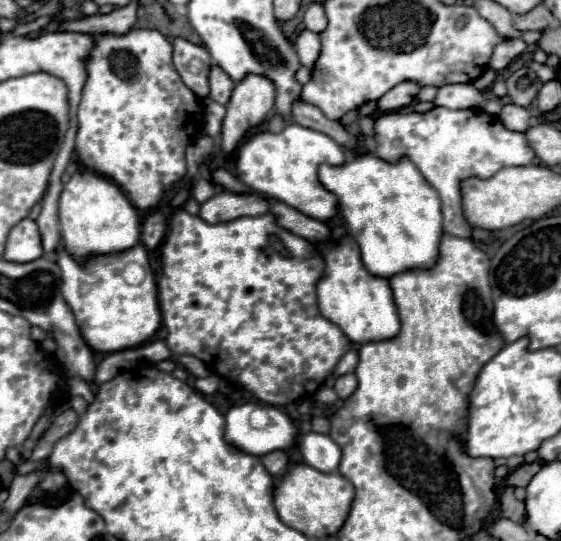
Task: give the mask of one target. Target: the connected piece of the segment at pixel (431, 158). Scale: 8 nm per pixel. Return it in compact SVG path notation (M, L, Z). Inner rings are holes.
M432 108L426 114L410 112L382 112L374 120L374 140L380 146L380 158L382 160L398 160L398 156L408 156L416 168L422 172L426 182L440 194L442 200L442 214L444 214L444 232L458 236L458 238L470 238L470 230L462 230L462 206L460 206L460 180L468 176L478 178L492 178L498 170L514 164L530 164L534 158L534 152L528 148L528 142L524 134L512 132L504 128L498 116L490 116L484 110L448 110L448 108Z

